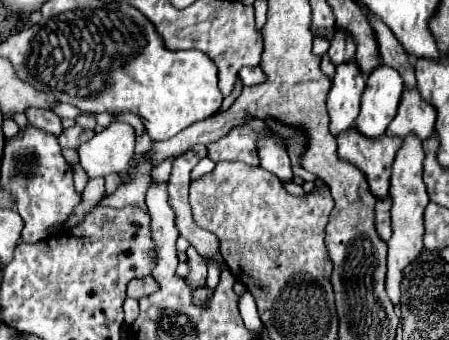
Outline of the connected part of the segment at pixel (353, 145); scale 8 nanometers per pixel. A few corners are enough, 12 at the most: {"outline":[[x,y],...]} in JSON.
{"outline":[[339,135],[339,157],[363,171],[375,199],[387,199],[403,143]]}

